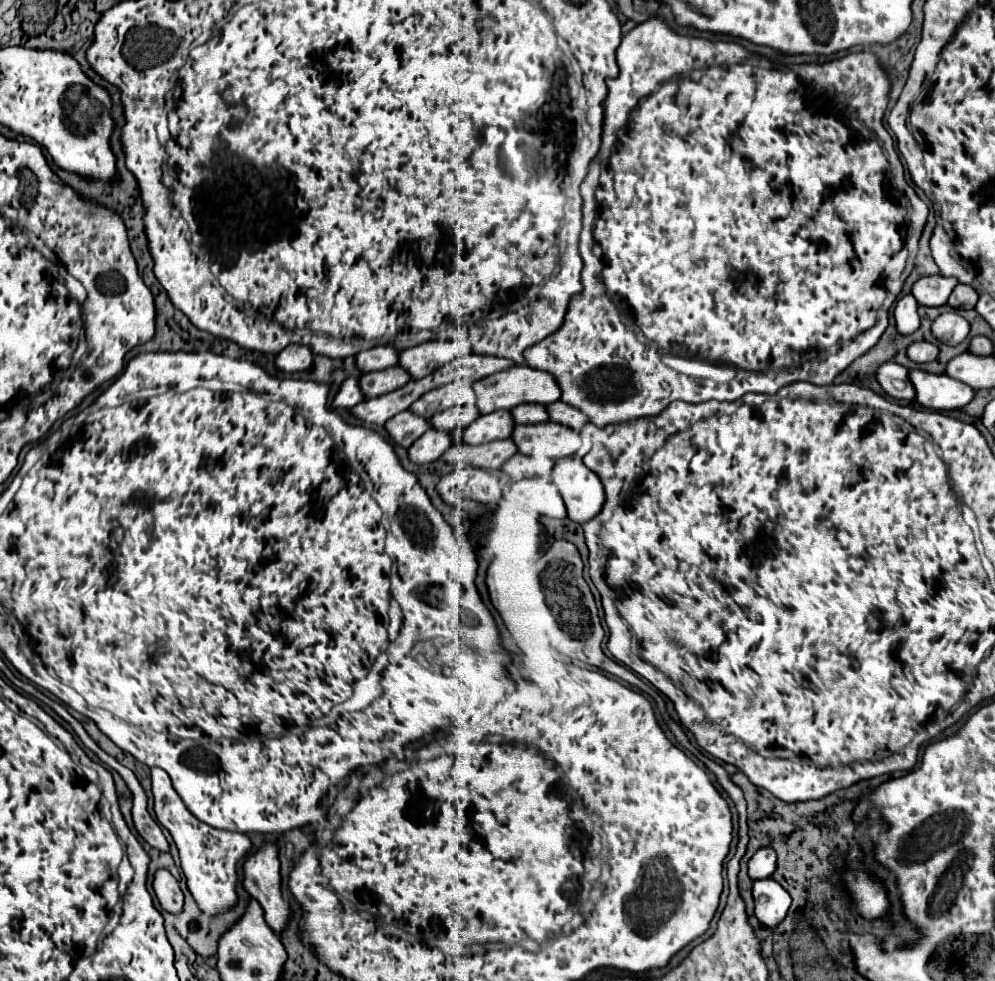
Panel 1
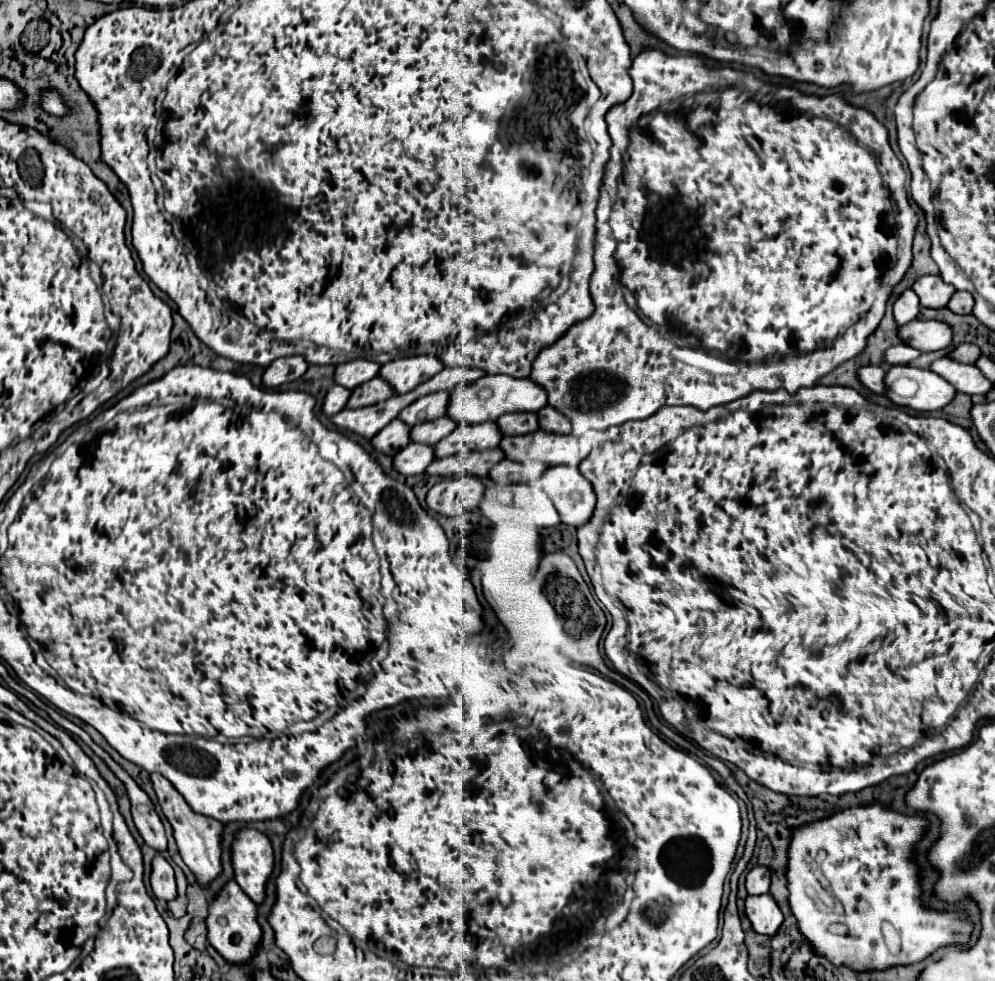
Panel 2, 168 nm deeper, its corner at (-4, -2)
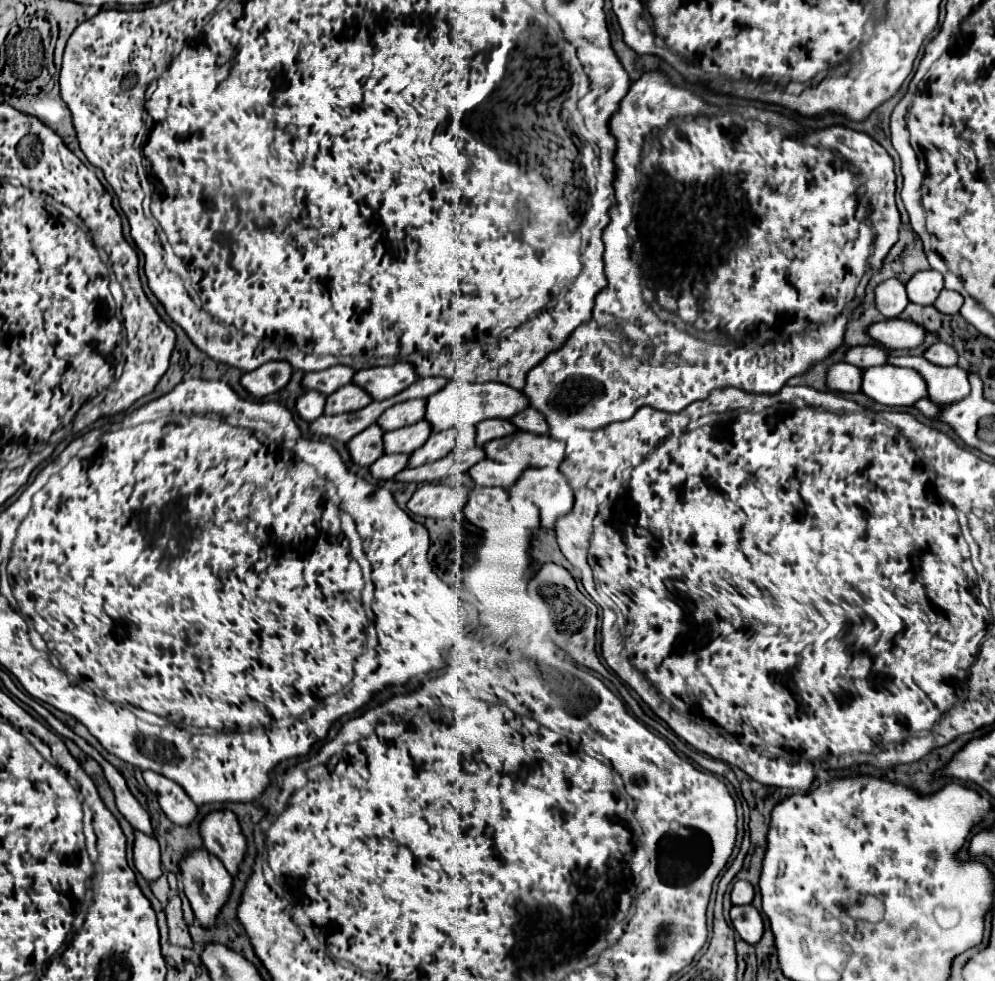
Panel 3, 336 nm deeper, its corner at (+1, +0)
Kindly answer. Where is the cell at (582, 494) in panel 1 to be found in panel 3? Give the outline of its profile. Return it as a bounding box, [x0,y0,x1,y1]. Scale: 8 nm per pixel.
[524,467,572,529]

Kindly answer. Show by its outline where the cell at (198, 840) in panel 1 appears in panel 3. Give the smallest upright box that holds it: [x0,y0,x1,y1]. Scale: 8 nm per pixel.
[142,771,198,825]

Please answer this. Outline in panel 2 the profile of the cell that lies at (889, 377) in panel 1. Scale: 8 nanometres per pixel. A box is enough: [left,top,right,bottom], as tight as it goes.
[857,365,887,395]

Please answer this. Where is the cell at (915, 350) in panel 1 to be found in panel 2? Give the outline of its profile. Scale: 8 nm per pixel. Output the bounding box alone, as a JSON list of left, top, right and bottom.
[885,343,921,365]

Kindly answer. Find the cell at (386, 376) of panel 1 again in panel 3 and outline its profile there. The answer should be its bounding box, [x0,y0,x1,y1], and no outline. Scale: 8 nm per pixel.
[324,383,372,415]

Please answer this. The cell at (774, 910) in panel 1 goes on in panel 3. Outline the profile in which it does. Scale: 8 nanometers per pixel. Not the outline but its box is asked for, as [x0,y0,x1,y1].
[730,905,764,945]

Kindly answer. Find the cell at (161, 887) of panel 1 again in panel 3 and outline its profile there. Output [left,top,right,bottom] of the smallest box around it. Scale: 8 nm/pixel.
[134,831,162,881]

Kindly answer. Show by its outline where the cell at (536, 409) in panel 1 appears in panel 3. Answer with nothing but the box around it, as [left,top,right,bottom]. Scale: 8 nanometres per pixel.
[476,419,516,445]

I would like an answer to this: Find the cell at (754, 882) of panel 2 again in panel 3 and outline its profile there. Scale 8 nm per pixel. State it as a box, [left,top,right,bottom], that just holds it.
[732,881,754,905]

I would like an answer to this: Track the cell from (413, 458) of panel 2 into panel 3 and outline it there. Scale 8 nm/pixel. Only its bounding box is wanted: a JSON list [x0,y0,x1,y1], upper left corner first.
[368,453,408,479]

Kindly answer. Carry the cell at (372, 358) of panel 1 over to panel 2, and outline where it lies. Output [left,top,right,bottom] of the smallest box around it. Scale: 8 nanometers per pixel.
[335,359,381,389]

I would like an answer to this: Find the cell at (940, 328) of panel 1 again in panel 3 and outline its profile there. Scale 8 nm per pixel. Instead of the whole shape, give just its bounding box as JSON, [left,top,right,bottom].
[866,319,926,349]

